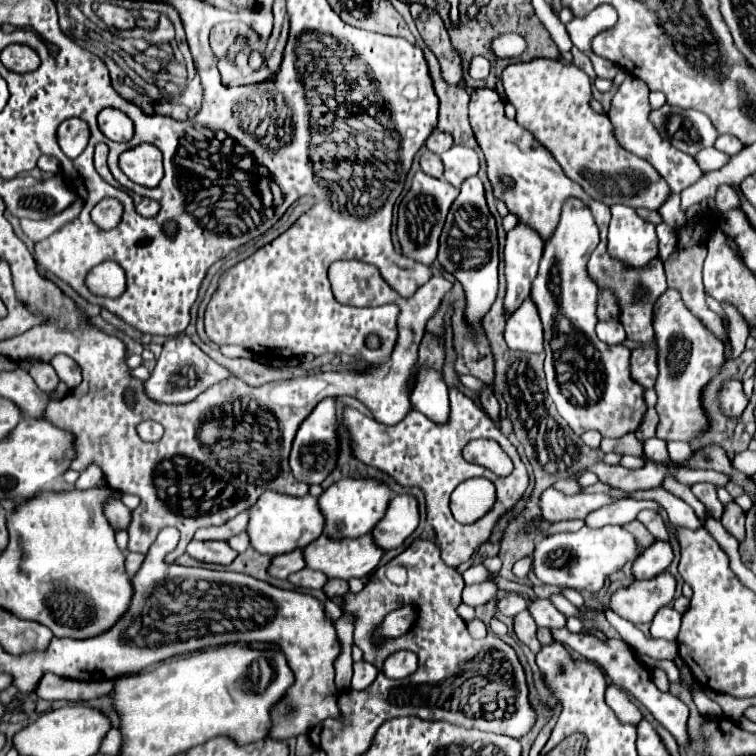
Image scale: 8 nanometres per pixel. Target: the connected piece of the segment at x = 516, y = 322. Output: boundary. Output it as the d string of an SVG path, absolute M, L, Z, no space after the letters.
M530 298L508 318L504 338L512 350L530 354L542 352L542 324Z

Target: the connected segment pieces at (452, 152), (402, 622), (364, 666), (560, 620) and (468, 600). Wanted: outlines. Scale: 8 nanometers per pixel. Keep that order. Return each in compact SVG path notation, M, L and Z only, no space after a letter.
M452 146L448 152L444 152L442 164L444 164L444 180L456 188L466 178L476 176L478 166L480 166L476 150L464 148L464 146Z
M402 606L392 610L380 624L378 632L382 638L398 638L402 636L406 630L412 628L416 620L416 610L412 606Z
M356 662L354 664L354 676L352 676L352 688L354 690L364 690L372 684L372 680L376 678L376 668L368 662Z
M536 600L530 604L530 614L534 616L538 626L544 628L566 628L566 616L556 610L550 600Z
M482 582L476 586L466 586L462 590L462 602L476 608L480 604L486 604L488 600L496 598L496 586L492 582Z

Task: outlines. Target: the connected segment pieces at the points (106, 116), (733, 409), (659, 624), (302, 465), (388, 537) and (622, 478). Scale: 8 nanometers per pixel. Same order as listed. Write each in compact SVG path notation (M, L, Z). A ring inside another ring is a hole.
M105 108L97 116L99 129L110 140L128 142L134 136L134 122L120 110Z
M736 380L726 382L719 391L719 401L723 414L740 416L748 403L742 383Z
M664 606L656 612L652 626L650 626L650 634L654 638L664 638L664 640L676 640L678 630L680 630L680 618L682 614L678 614L672 606Z
M324 398L312 412L310 416L300 424L298 434L292 444L292 454L290 454L290 468L294 472L294 478L306 484L322 484L326 476L336 468L338 462L338 418L336 418L336 400L334 398Z
M400 494L390 500L388 512L380 524L372 530L372 536L376 544L380 544L384 550L398 548L416 528L420 522L418 512L418 500L410 494Z
M596 462L588 466L590 472L598 476L600 482L624 490L624 492L636 492L636 490L648 490L662 484L664 476L668 476L668 468L658 462L646 462L640 470L628 470L624 466L610 466L604 462Z

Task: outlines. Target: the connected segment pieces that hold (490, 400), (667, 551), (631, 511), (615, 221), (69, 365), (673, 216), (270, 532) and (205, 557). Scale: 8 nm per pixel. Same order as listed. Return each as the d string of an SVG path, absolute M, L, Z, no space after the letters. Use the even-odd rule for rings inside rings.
M488 386L488 388L480 390L480 392L478 392L478 398L480 398L480 402L482 402L482 406L484 406L486 414L488 414L492 420L498 420L500 404L498 404L498 400L496 400L494 392L492 392L492 386Z
M656 540L648 550L644 550L644 554L634 562L632 566L632 572L638 580L644 580L644 578L652 578L660 572L664 572L674 560L674 550L672 550L672 544L670 542L662 542L662 540Z
M620 500L612 506L604 506L600 510L594 510L592 514L588 514L586 525L590 528L602 528L608 524L626 524L632 522L636 518L636 514L644 508L650 510L660 510L660 504L652 502L652 500Z
M624 204L610 206L610 212L612 212L612 220L608 228L608 254L612 258L622 260L624 264L630 264L630 266L644 266L658 256L658 240L656 240L654 224L642 220L634 208Z
M54 356L50 362L58 374L58 378L68 386L68 388L76 388L82 382L82 370L80 366L68 358L68 356Z
M670 194L668 196L668 200L658 208L658 212L660 212L660 216L664 218L664 222L672 228L672 230L676 230L676 228L682 228L684 224L686 224L686 216L684 216L684 212L680 210L680 194Z
M264 492L258 502L250 508L250 524L248 536L254 550L268 556L278 556L292 552L296 548L306 548L312 540L316 540L324 532L324 516L318 508L318 500L310 494L304 498L294 498L278 492Z
M192 540L186 548L186 552L200 560L200 562L210 562L210 564L232 564L232 560L238 556L226 542L198 542Z

